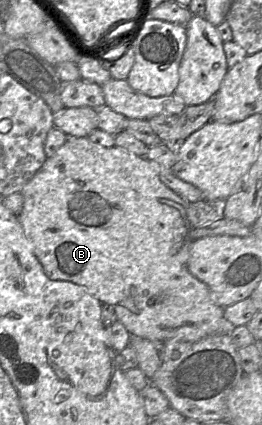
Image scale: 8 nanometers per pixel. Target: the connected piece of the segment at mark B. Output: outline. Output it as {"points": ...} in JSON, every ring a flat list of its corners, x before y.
{"points":[[68,137,67,141,56,151,56,153,46,158,44,164,42,167,37,171,37,173,31,178,31,180,24,186,22,191,20,193,23,196,24,204,23,209,21,213,18,216,18,220,20,221,20,224,24,230,24,235,29,240,29,242,32,245,33,252,35,256,37,257,38,261,42,265,42,268,45,272,45,274,48,276,48,278,52,280,62,280,62,281,69,281,74,284,83,286,87,289,88,293,90,293,93,297,95,297,97,300,99,300,102,304,108,304,113,306,115,313,118,318,118,322,122,323,122,325,127,329,127,331,130,333,132,337,139,337,144,338,148,340,153,341,161,341,165,342,167,340,178,340,178,341,184,341,184,342,197,342,207,336,217,334,217,333,229,333,230,330,233,328,230,328,230,326,227,324,227,321,224,318,224,308,217,305,212,297,212,294,207,287,206,284,198,280,196,277,194,277,187,268,187,262,189,259,190,254,190,246,192,243,191,239,191,231,193,229,192,225,189,222,188,219,188,208,190,203,186,200,184,200,182,197,180,197,177,193,175,193,173,190,168,188,160,179,159,173,158,173,158,166,156,163,151,162,146,157,143,156,137,156,134,153,130,152,129,150,119,147,119,146,113,146,113,147,104,147,102,145,99,145,97,143,92,142,89,137]]}

